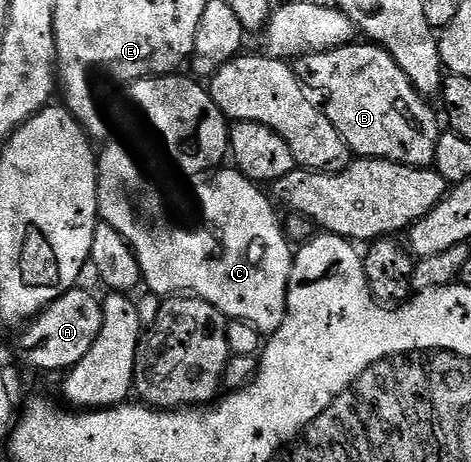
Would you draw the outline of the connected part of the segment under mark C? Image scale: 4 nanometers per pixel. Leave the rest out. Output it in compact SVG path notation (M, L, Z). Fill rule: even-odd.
M107 146L98 151L95 164L99 218L108 222L127 241L137 258L142 285L150 293L175 296L186 292L203 298L213 304L224 319L248 322L257 327L260 334L270 336L281 328L287 315L293 246L285 233L284 223L275 215L276 203L238 170L222 170L212 173L203 180L208 182L193 187L188 194L170 194L147 179L146 172L135 163L134 156L125 147Z

